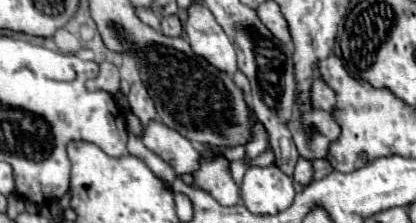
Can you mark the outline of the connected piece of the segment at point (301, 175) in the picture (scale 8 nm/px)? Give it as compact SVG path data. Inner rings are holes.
M298 158L298 164L296 164L296 170L294 170L294 182L298 182L300 186L308 186L312 180L314 180L314 166L312 166L312 160L310 158Z

